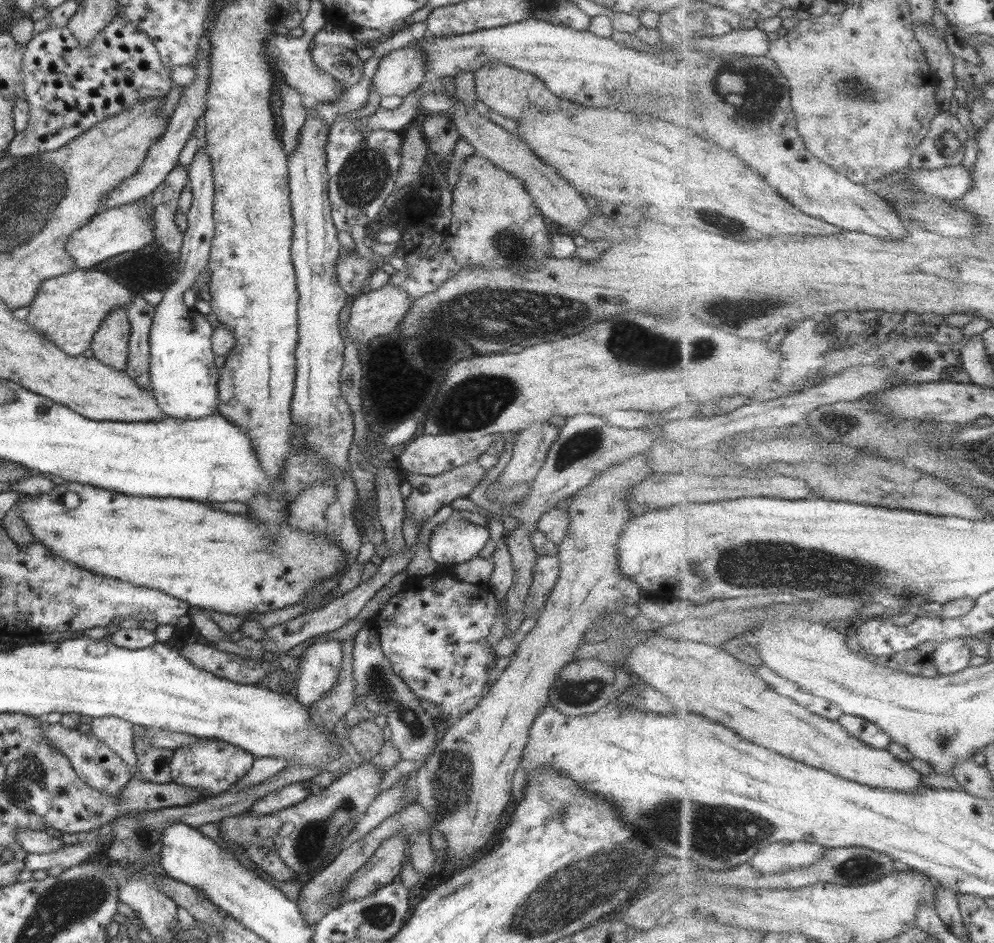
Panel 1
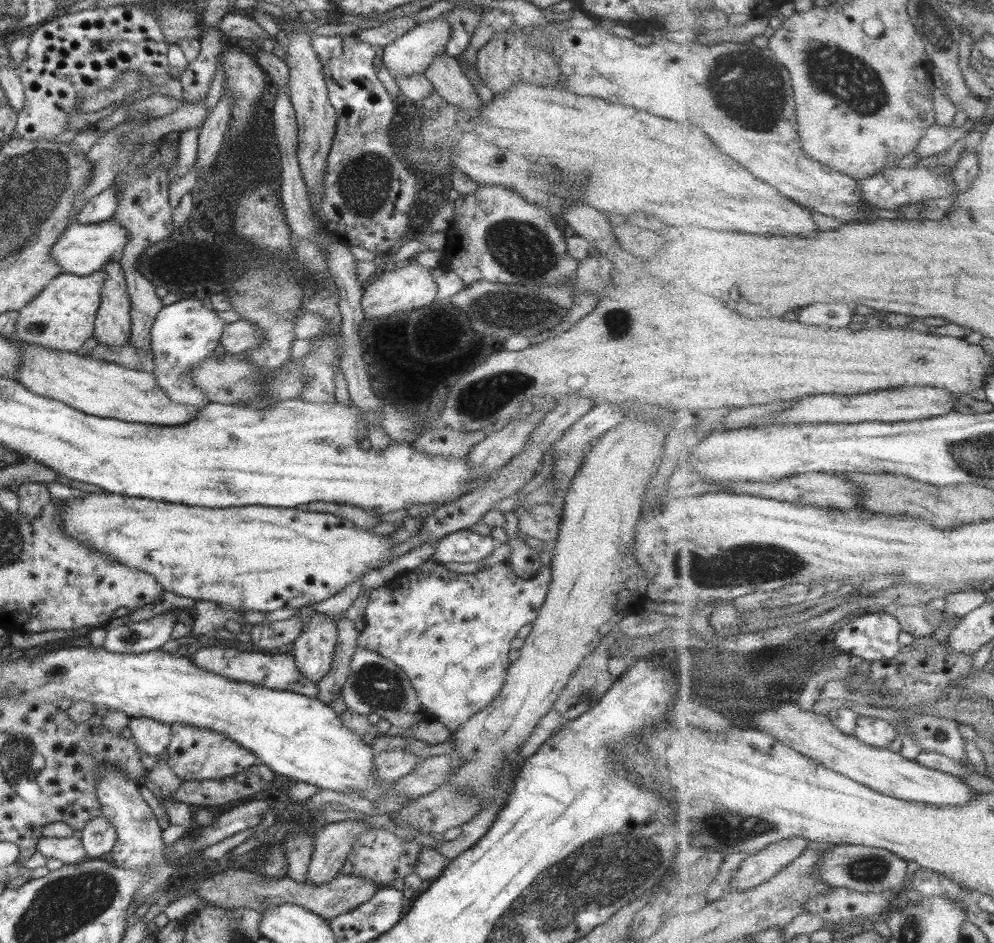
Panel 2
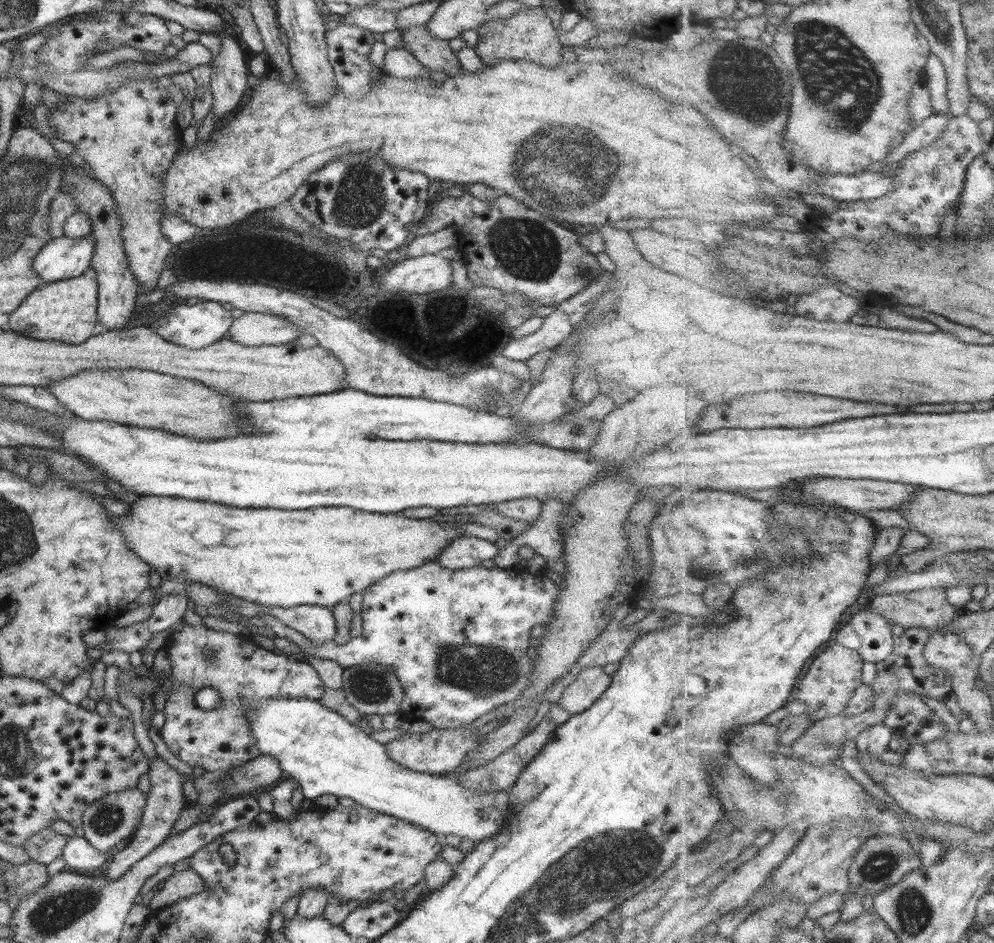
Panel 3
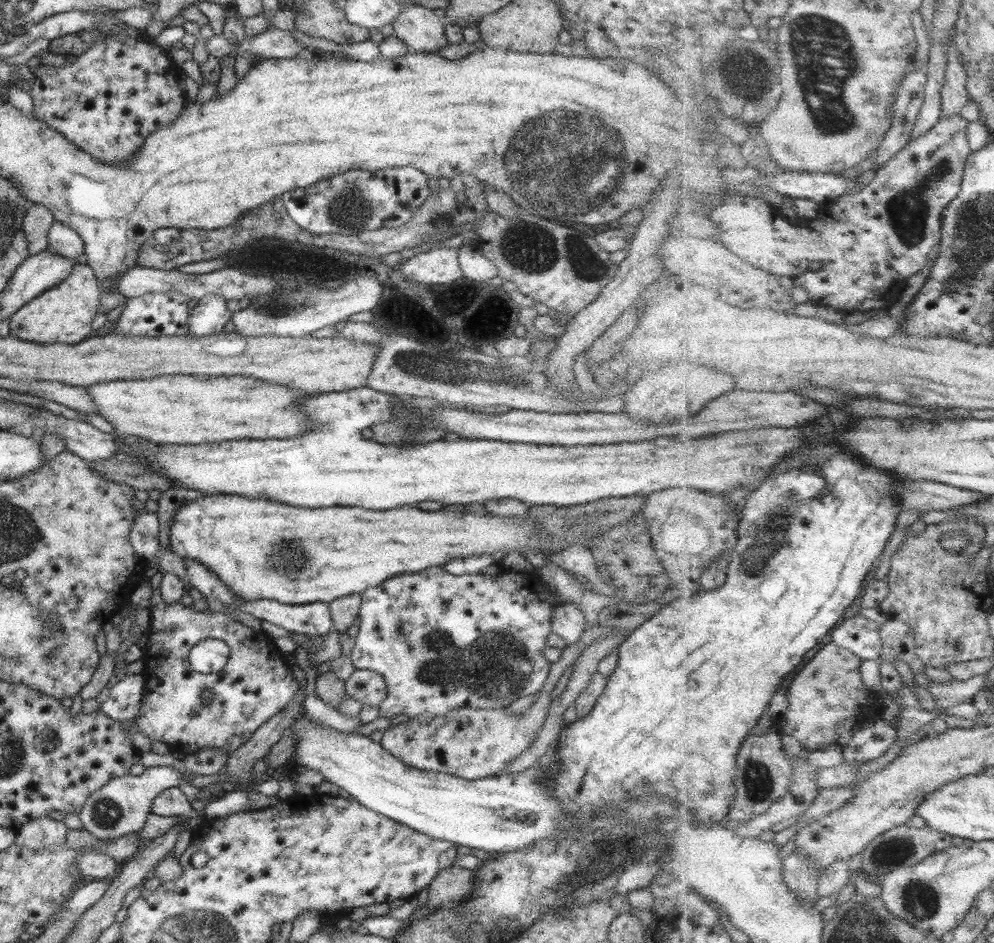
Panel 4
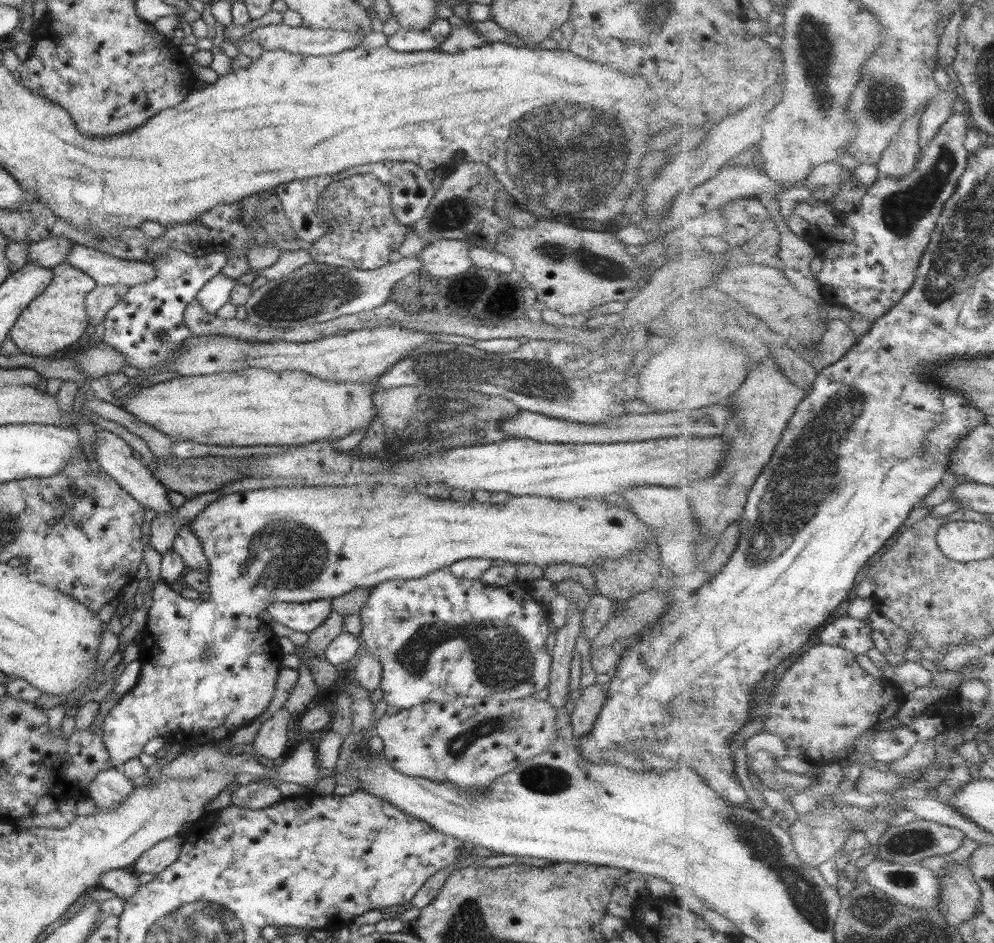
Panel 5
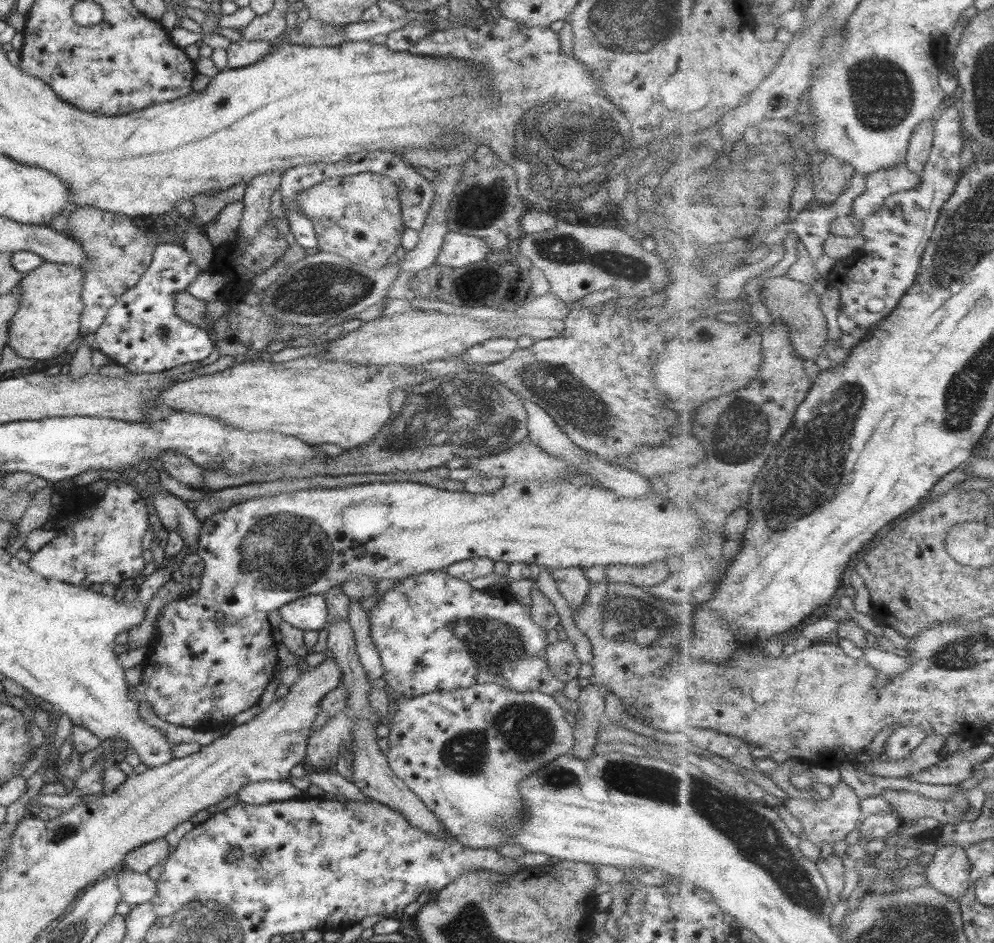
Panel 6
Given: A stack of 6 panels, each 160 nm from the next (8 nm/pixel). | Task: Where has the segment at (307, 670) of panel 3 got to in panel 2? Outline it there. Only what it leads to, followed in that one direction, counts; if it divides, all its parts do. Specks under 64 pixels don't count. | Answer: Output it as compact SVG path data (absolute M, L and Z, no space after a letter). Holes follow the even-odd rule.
M205 646L198 648L192 655L193 659L190 662L195 668L199 668L203 672L220 674L233 682L248 682L269 690L291 691L311 698L317 694L316 683L309 682L301 676L289 652L266 655L260 649L243 651L229 646ZM188 724L170 725L171 738L164 753L164 767L181 781L219 780L243 772L255 756L218 732Z

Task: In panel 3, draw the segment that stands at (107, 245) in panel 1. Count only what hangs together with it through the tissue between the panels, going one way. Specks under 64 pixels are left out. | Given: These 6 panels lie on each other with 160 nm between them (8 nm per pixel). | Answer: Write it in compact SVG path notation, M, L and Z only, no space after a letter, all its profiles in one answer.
M91 234L76 239L65 235L52 238L35 255L33 270L42 278L42 284L75 278L90 267L94 244Z

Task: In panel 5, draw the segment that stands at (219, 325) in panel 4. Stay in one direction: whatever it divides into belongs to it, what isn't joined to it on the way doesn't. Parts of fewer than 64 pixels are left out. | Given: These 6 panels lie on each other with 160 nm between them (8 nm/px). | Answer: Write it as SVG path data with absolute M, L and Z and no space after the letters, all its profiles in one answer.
M218 272L201 287L194 299L207 314L214 315L228 301L229 292L235 284L235 280Z

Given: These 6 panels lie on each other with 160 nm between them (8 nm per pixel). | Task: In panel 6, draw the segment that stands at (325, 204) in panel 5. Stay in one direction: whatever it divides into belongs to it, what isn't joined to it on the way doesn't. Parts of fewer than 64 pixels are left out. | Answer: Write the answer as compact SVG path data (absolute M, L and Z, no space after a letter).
M374 172L337 176L319 182L296 196L299 210L311 221L318 252L336 254L351 264L377 270L399 246L404 230L398 189Z

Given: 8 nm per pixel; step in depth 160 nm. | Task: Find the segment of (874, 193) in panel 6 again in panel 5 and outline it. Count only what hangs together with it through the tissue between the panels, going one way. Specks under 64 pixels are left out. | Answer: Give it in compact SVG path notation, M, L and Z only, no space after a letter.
M925 110L909 117L902 124L899 136L884 150L878 162L880 176L889 178L905 178L915 168L920 147L920 124Z

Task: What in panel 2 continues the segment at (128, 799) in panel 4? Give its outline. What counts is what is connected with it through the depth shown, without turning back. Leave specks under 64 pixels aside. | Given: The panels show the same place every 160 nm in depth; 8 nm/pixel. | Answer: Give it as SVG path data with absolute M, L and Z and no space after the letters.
M100 814L82 828L80 841L83 845L84 858L96 859L111 850L115 844L115 831L110 822Z

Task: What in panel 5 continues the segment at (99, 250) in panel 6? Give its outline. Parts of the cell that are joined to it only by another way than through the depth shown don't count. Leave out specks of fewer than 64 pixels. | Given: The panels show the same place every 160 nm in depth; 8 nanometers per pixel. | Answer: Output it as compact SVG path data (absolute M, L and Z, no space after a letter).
M107 284L98 286L87 293L84 303L86 306L87 322L95 326L104 320L106 312L123 298L129 286L124 284Z

